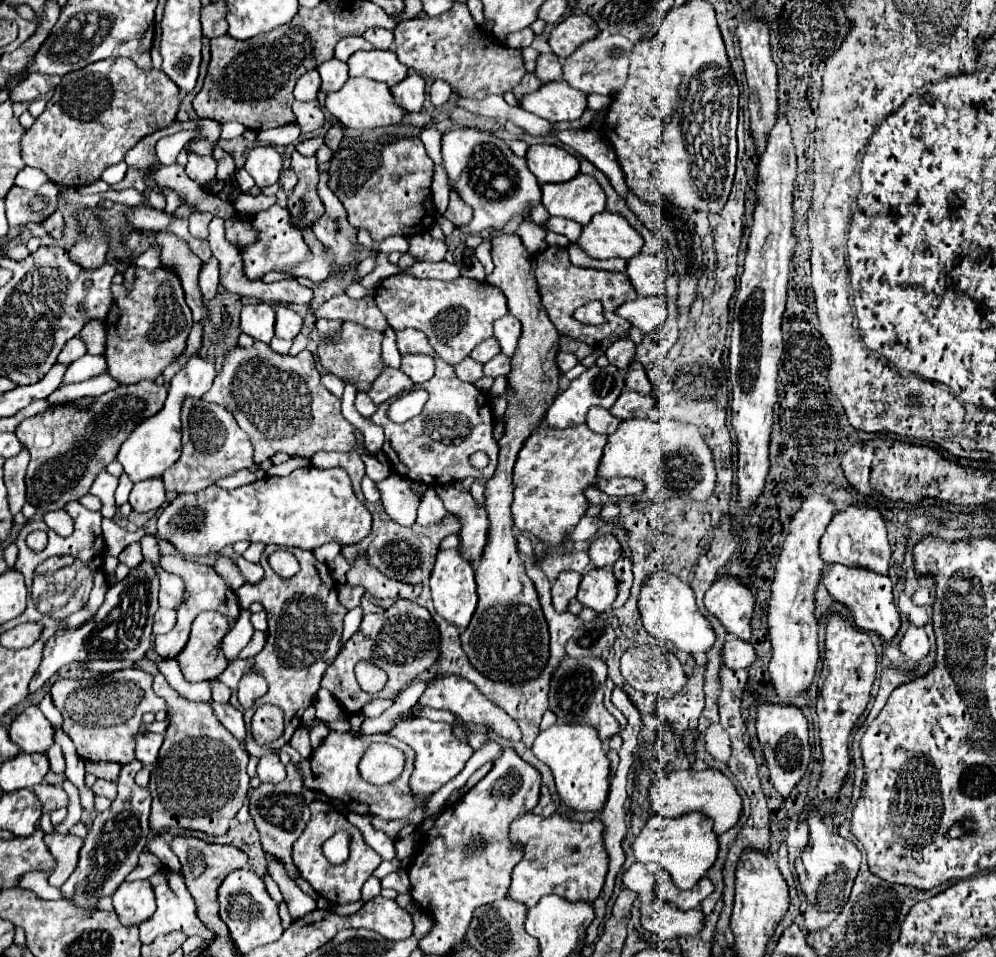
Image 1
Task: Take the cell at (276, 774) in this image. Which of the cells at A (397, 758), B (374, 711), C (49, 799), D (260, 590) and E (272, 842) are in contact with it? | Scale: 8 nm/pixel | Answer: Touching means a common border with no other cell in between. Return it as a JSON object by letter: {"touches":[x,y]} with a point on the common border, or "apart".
{"A":"apart","B":"apart","C":"apart","D":{"touches":[267,752]},"E":{"touches":[278,781]}}

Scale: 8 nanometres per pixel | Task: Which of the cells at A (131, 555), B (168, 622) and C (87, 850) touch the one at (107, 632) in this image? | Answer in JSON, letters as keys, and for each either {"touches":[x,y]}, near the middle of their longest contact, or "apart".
{"A":{"touches":[137,564]},"B":{"touches":[153,621]},"C":"apart"}

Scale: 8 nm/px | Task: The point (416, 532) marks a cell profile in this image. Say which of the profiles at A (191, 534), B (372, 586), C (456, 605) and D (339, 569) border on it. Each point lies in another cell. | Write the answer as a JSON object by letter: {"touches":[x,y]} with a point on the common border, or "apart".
{"A":{"touches":[369,530]},"B":{"touches":[381,572]},"C":{"touches":[434,557]},"D":{"touches":[346,557]}}

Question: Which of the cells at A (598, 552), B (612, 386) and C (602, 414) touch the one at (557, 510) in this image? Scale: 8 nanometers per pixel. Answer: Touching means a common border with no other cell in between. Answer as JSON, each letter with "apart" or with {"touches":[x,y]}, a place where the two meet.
{"A":"apart","B":{"touches":[564,428]},"C":{"touches":[595,431]}}

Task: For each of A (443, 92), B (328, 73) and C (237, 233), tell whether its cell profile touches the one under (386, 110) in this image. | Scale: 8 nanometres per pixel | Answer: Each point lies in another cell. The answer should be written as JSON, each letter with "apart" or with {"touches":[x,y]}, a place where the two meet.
{"A":"apart","B":{"touches":[339,88]},"C":"apart"}

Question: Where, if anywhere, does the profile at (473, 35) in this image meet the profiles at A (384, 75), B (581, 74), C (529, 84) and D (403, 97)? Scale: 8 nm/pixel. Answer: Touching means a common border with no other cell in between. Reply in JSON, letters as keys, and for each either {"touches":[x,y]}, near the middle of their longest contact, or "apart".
{"A":{"touches":[400,61]},"B":"apart","C":{"touches":[519,82]},"D":{"touches":[417,73]}}

